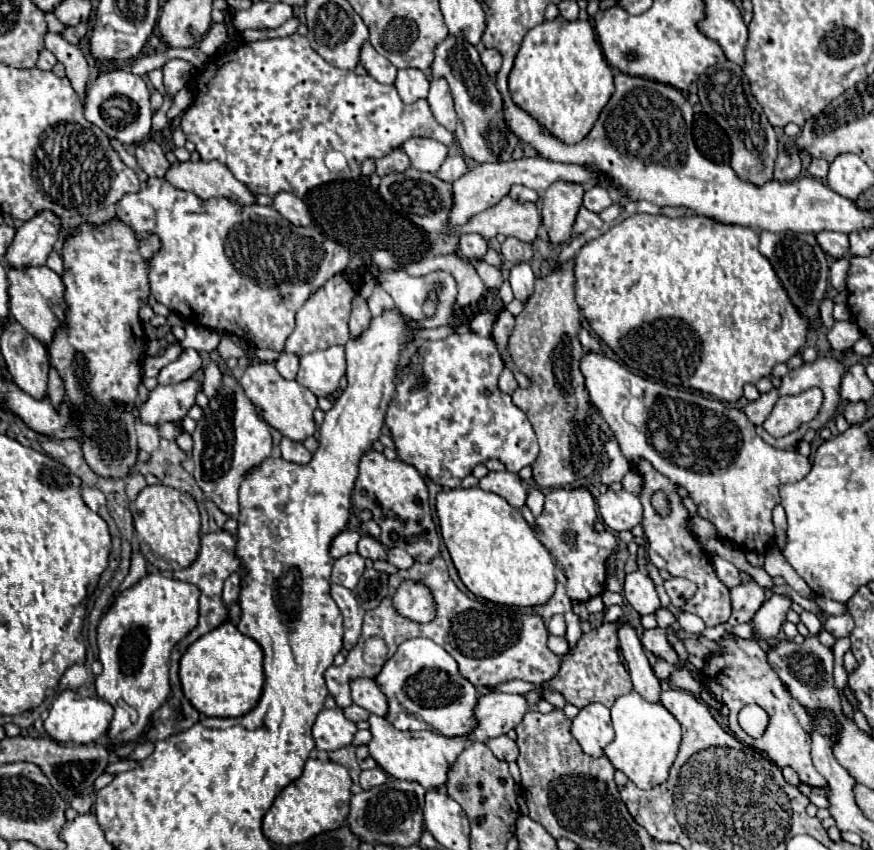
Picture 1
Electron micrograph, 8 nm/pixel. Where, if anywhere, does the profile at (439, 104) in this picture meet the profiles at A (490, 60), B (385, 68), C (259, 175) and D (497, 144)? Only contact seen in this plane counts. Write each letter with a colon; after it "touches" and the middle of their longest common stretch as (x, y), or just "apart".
A: apart
B: apart
C: touches (436, 119)
D: touches (451, 98)

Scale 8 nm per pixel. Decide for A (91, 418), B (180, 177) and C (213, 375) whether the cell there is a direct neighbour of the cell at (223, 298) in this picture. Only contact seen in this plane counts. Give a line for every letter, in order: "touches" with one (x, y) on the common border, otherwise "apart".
A: touches (149, 257)
B: touches (209, 197)
C: apart

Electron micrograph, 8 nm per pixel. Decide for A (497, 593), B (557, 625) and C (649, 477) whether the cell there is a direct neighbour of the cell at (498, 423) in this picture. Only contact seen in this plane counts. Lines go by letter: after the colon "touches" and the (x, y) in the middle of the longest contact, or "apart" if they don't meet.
A: touches (451, 487)
B: apart
C: apart

